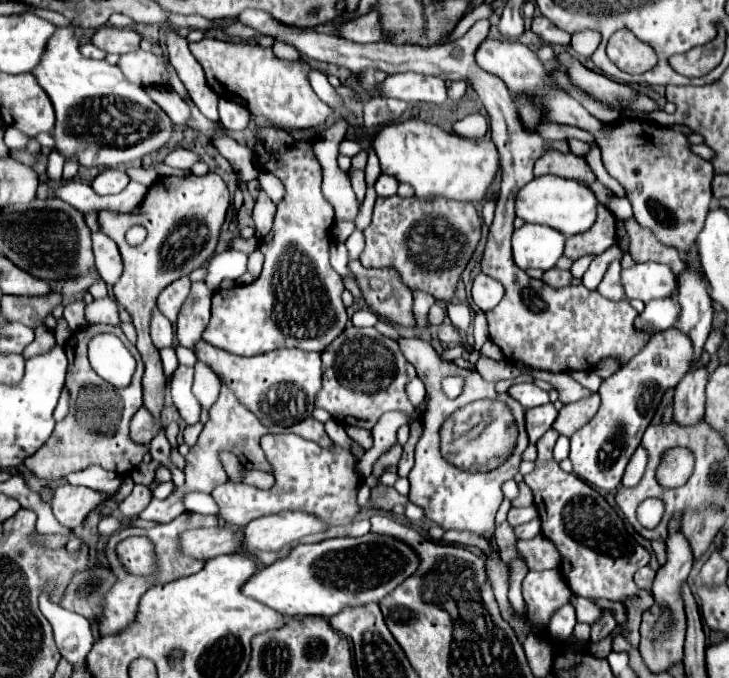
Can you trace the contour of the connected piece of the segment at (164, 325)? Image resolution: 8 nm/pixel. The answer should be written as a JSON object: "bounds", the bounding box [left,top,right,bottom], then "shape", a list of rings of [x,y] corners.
{"bounds":[150,309,174,349],"shape":[[[154,309],[154,317],[152,317],[152,325],[150,325],[150,335],[152,335],[152,343],[154,343],[156,349],[172,347],[172,339],[174,339],[172,323],[158,309]]]}

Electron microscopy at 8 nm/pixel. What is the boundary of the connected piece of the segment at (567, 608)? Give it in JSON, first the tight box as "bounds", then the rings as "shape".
{"bounds":[548,603,576,641],"shape":[[[566,603],[552,615],[548,633],[550,633],[550,637],[554,637],[558,641],[566,641],[566,639],[570,639],[574,625],[576,625],[576,611],[570,603]]]}

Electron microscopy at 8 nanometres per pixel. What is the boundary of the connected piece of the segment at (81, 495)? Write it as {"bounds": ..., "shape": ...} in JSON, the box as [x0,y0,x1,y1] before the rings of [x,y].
{"bounds":[52,483,108,529],"shape":[[[70,483],[58,485],[52,499],[52,513],[56,521],[68,529],[76,529],[88,517],[88,513],[104,503],[108,497],[88,487],[76,487]]]}

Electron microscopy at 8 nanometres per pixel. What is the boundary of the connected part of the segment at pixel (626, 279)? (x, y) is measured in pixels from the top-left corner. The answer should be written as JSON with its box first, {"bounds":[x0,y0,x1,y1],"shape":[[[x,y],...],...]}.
{"bounds":[622,263,676,301],"shape":[[[636,263],[630,269],[622,271],[622,285],[626,291],[626,299],[640,299],[640,301],[652,301],[652,299],[664,299],[672,297],[672,291],[676,291],[676,275],[672,275],[668,265],[660,263]]]}

